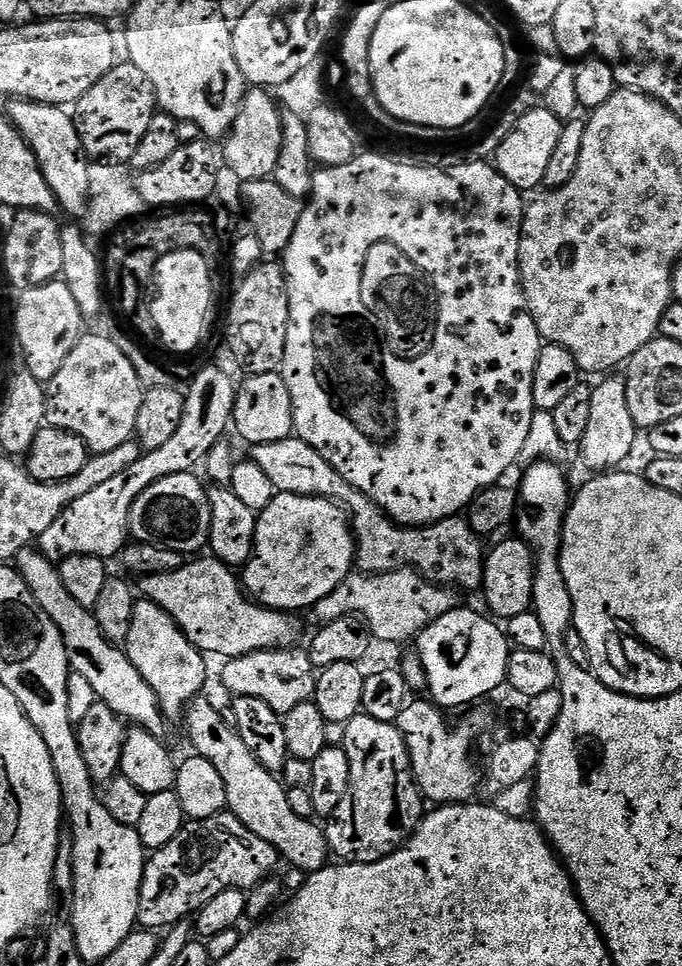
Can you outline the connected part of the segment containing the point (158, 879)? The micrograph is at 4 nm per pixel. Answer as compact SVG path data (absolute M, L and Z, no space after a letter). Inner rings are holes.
M225 810L210 818L188 820L184 828L166 846L155 849L147 857L140 891L140 909L138 924L141 929L167 930L173 924L187 921L189 917L200 911L210 898L222 894L222 890L242 888L251 890L257 884L264 883L273 875L276 867L282 864L282 857L266 838L258 838L254 830L246 830L237 816Z

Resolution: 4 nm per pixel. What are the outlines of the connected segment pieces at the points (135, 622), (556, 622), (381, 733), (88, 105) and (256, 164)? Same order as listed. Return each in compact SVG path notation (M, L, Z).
M137 599L134 606L134 618L130 622L130 634L122 647L127 652L130 662L134 662L134 670L138 670L138 674L142 674L142 678L146 678L146 682L150 682L150 690L154 690L165 716L183 717L188 703L205 691L204 683L208 680L208 664L204 661L207 660L205 653L196 648L194 642L190 642L190 638L186 638L186 634L178 626L178 622L174 622L174 618L152 600Z
M538 461L529 465L518 490L520 509L515 519L517 535L524 540L534 553L536 573L532 591L532 608L538 614L542 626L546 626L549 645L560 646L564 643L564 634L573 627L572 599L566 586L566 578L560 569L560 550L563 540L564 519L572 492L562 467L555 461Z
M361 714L343 725L342 732L344 732L342 747L344 753L350 758L350 786L348 796L342 798L340 808L334 810L330 818L329 824L333 824L327 825L328 846L333 853L340 852L339 859L344 862L354 864L378 862L408 841L408 837L415 832L426 815L426 801L421 796L420 788L413 777L412 759L404 736L396 724L378 722L378 718Z
M131 62L117 63L111 68L98 83L94 85L78 102L79 107L84 107L84 124L82 120L82 139L84 151L89 157L100 162L128 162L131 161L134 150L138 150L138 142L146 138L146 130L150 126L150 118L158 111L156 95L152 89L150 78L138 70Z
M253 87L245 91L238 118L222 140L222 160L240 182L266 180L273 175L281 156L283 144L282 108L271 91Z

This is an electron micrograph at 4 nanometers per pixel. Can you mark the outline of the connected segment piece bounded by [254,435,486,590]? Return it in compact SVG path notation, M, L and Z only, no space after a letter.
M295 435L278 442L262 442L254 454L254 458L258 458L256 464L262 466L270 482L274 482L277 493L323 496L325 500L342 502L356 541L354 564L361 573L396 572L403 566L419 572L434 584L451 586L456 590L479 589L483 585L486 544L463 515L448 516L445 520L423 526L398 524L370 497L359 492L338 470L334 470L334 466L330 466L314 446Z

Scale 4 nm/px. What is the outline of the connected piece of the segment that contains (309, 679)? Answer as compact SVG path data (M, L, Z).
M300 646L290 648L267 648L247 658L231 661L232 680L236 683L236 692L250 698L260 698L279 714L302 706L302 702L312 700L316 695L317 665L313 664L311 655Z

